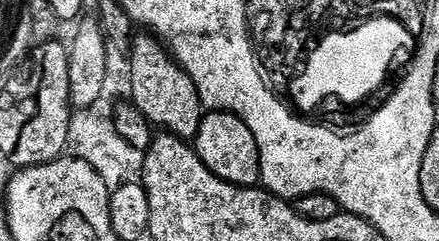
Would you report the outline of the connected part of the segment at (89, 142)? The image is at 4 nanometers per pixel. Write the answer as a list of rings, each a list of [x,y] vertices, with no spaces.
[[[103,96],[89,108],[74,110],[69,122],[65,149],[69,157],[82,159],[85,163],[96,168],[106,186],[111,190],[123,187],[124,184],[141,181],[145,158],[145,151],[133,147],[117,131],[114,107],[115,103],[110,102],[109,97]]]

